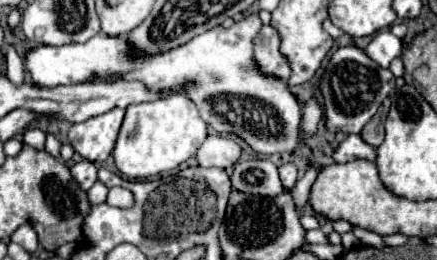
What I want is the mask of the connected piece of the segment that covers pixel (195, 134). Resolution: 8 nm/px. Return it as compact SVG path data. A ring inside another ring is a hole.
M173 93L171 97L139 103L127 107L113 159L117 169L129 179L143 180L163 171L179 167L183 161L193 157L207 137L207 123L201 119L197 105L183 93Z

